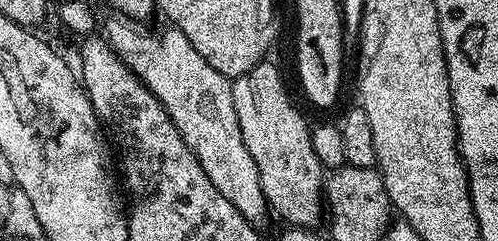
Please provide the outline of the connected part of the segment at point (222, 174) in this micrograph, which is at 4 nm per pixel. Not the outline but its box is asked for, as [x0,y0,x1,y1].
[102,17,269,225]

